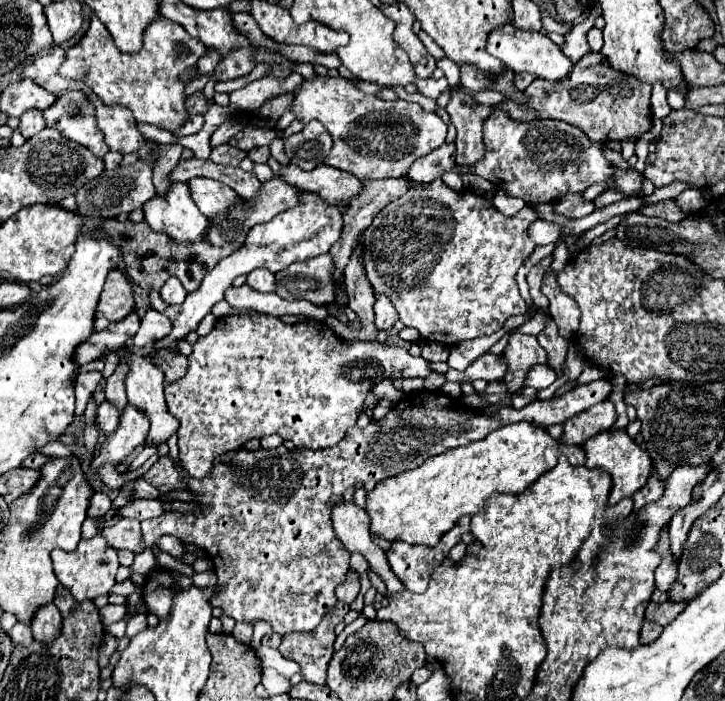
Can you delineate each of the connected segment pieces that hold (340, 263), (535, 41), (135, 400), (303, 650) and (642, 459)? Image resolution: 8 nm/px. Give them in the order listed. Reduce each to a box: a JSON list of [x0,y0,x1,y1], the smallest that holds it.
[[329,177,411,279],[487,25,573,83],[117,347,179,445],[279,601,349,685],[583,431,651,505]]

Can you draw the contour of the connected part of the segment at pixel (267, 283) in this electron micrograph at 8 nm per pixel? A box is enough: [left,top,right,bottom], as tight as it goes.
[247,269,275,293]

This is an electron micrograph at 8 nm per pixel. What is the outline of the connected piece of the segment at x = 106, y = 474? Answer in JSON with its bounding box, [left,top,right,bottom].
[101,467,127,489]

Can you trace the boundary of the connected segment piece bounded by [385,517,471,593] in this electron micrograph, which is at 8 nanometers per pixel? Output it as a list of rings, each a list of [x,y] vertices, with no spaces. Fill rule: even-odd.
[[[465,517],[457,523],[457,527],[453,527],[451,531],[447,531],[439,543],[435,547],[425,547],[425,545],[409,545],[405,541],[391,541],[391,547],[385,551],[387,561],[393,569],[393,573],[397,575],[397,579],[413,593],[423,593],[429,587],[429,579],[431,573],[435,571],[435,567],[439,567],[449,551],[461,543],[461,535],[465,531],[469,531],[469,521],[471,517]]]

